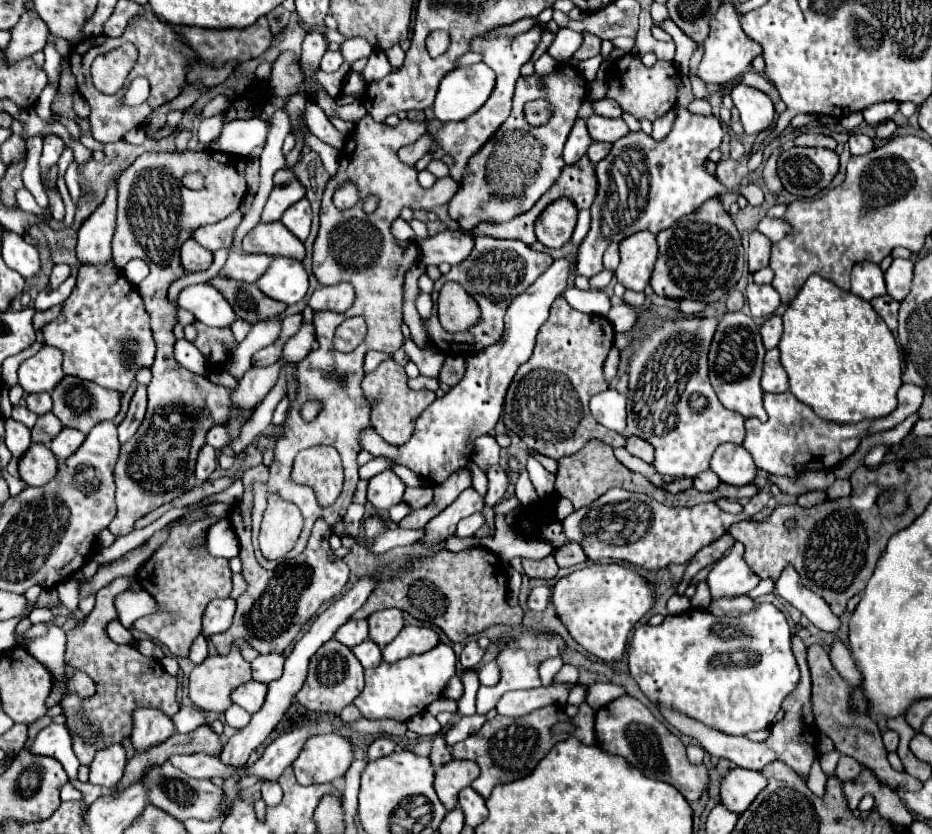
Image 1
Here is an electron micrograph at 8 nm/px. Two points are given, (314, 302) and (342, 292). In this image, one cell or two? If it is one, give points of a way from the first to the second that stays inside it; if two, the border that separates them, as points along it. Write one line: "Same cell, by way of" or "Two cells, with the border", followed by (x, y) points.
Same cell, by way of (319, 298)

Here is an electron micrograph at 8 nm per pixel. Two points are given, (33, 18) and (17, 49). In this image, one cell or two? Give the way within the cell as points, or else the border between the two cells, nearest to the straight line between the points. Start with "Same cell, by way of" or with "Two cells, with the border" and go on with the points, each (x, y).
Same cell, by way of (26, 33)

